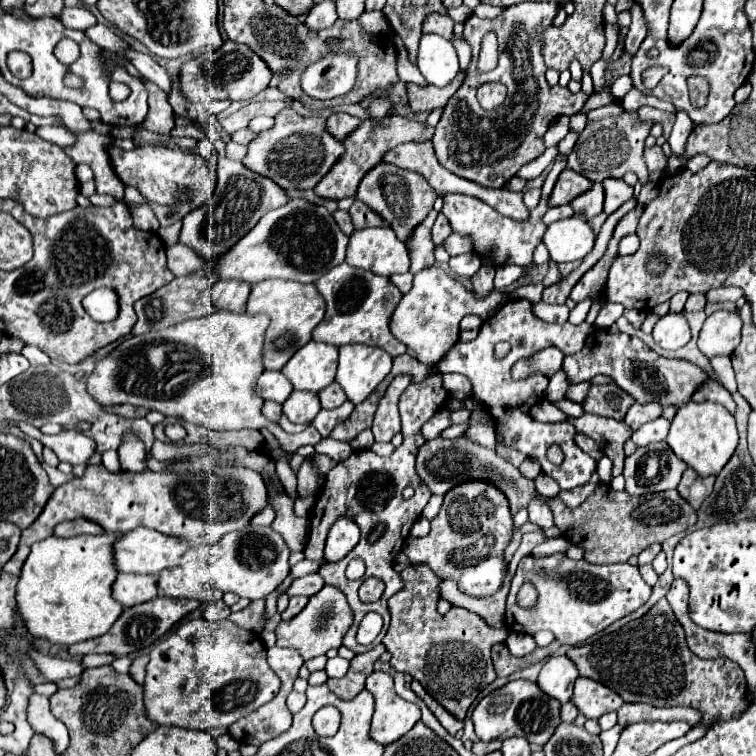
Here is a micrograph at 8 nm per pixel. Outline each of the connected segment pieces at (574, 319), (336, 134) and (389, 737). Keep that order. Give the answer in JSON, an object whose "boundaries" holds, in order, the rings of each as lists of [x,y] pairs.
{"boundaries":[[[[585,299],[584,301],[577,304],[570,311],[568,321],[575,325],[580,324],[583,321],[585,321],[586,316],[590,310],[591,304],[592,304],[592,302],[590,299]]],[[[340,113],[340,115],[330,115],[328,121],[326,121],[326,131],[328,131],[334,139],[338,139],[338,141],[342,143],[360,123],[362,123],[362,119],[350,117],[350,115],[344,115],[344,113]]],[[[374,671],[366,679],[366,689],[374,695],[370,739],[376,743],[390,745],[406,735],[416,725],[416,721],[420,721],[420,707],[396,695],[390,673]]]]}

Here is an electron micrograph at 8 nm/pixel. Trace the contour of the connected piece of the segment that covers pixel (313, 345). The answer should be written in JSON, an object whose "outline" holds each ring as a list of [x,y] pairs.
{"outline":[[[310,341],[298,349],[282,367],[282,373],[300,391],[322,391],[336,377],[338,347],[330,343]]]}

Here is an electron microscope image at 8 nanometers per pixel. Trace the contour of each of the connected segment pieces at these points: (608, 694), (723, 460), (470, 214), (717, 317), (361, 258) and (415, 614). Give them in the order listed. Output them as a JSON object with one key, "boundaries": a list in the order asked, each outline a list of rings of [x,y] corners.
{"boundaries":[[[[578,677],[574,683],[574,705],[580,709],[582,715],[588,719],[598,719],[604,713],[618,711],[618,707],[624,703],[620,695],[616,695],[612,689],[604,687],[602,683],[596,683],[588,677]]],[[[688,401],[676,411],[666,443],[688,467],[692,467],[698,475],[708,477],[708,475],[718,475],[732,457],[738,445],[738,431],[732,413],[724,405],[716,405],[712,401],[704,403]]],[[[558,155],[548,177],[546,177],[546,183],[544,183],[544,189],[542,189],[542,199],[538,203],[538,207],[530,213],[530,219],[528,223],[516,223],[514,219],[508,219],[504,215],[500,215],[498,211],[494,211],[492,207],[488,207],[484,201],[476,199],[476,197],[468,197],[468,195],[460,195],[460,193],[448,193],[444,195],[444,207],[442,207],[442,213],[450,219],[452,223],[452,229],[454,233],[460,233],[460,235],[468,235],[472,237],[474,241],[474,251],[482,257],[492,257],[492,263],[496,267],[500,265],[508,265],[508,263],[514,263],[514,265],[530,265],[532,263],[532,253],[536,249],[536,245],[542,241],[544,233],[546,233],[546,225],[542,221],[546,209],[548,209],[548,195],[552,193],[552,187],[558,179],[558,175],[566,169],[566,157]]],[[[716,311],[706,319],[698,347],[706,357],[732,355],[740,343],[740,331],[742,319],[738,311]]],[[[372,227],[354,231],[346,251],[346,263],[390,277],[410,269],[408,249],[390,227]]],[[[408,565],[400,577],[404,579],[404,589],[388,599],[392,621],[382,639],[384,647],[392,653],[390,665],[420,681],[446,711],[462,721],[480,691],[496,679],[490,649],[494,643],[506,641],[508,629],[492,629],[476,613],[462,607],[440,615],[437,611],[440,579],[430,567]]]]}

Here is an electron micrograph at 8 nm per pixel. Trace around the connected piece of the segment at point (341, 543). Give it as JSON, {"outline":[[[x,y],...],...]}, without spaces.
{"outline":[[[350,517],[338,519],[328,533],[324,548],[324,561],[334,563],[334,561],[344,559],[354,549],[358,539],[360,539],[358,525]]]}

